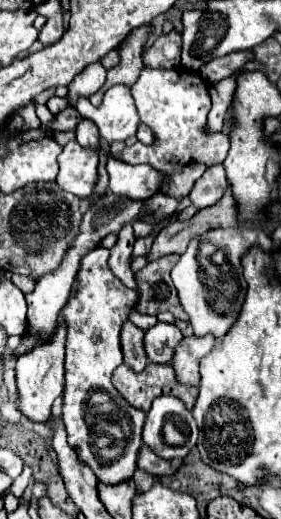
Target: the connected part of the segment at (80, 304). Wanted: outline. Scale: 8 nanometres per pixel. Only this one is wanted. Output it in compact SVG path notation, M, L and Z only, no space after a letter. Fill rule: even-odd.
M98 248L98 250L92 250L90 254L86 254L86 258L82 258L82 266L78 270L78 276L76 276L76 286L74 286L74 294L70 296L68 304L64 306L62 310L62 320L66 324L66 390L64 390L64 406L62 406L62 422L66 426L66 432L68 432L68 442L70 446L76 450L78 454L78 460L82 464L86 464L94 474L96 478L102 482L102 484L120 484L120 482L128 482L132 480L134 472L136 472L136 460L138 460L138 452L140 452L140 446L142 446L142 426L144 426L144 418L146 414L142 410L136 410L132 408L120 394L118 390L112 386L112 372L122 364L122 348L120 348L120 330L122 330L122 324L128 320L128 312L134 308L136 304L136 292L126 288L110 270L108 266L108 250L106 248ZM92 392L106 392L130 418L130 428L132 428L132 434L126 442L126 446L118 452L122 454L112 454L112 444L114 440L108 438L108 436L98 436L98 430L94 430L90 426L90 412L88 412L88 400L90 400L90 394Z

